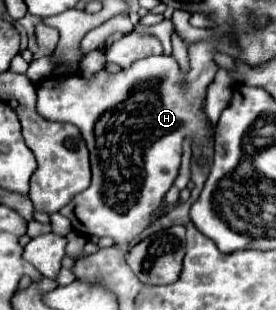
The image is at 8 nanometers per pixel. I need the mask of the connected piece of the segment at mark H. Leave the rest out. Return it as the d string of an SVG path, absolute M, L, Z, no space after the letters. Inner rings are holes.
M195 42L187 49L189 71L184 76L176 60L162 54L142 58L130 68L116 74L100 70L92 80L84 80L78 74L50 74L38 84L38 112L44 118L78 126L86 148L90 150L92 184L64 208L64 216L70 220L78 220L88 234L110 236L115 244L132 242L132 238L136 238L150 224L152 212L160 206L164 194L174 184L181 166L184 138L190 136L192 144L204 144L208 140L208 120L200 116L198 110L216 74L216 64L212 60L216 48L210 42Z

